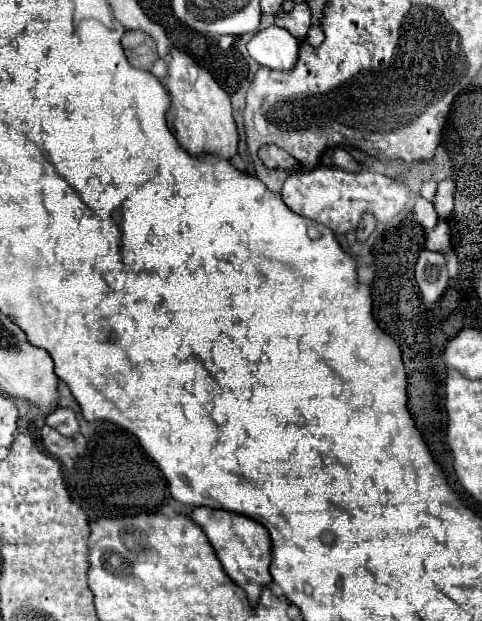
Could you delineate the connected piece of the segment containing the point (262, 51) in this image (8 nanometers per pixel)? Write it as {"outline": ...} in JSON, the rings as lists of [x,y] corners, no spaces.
{"outline":[[[270,25],[260,29],[248,41],[248,53],[264,67],[286,71],[292,69],[298,59],[298,39],[292,37],[286,29]]]}

